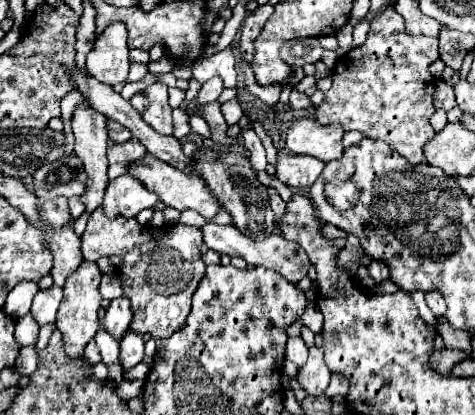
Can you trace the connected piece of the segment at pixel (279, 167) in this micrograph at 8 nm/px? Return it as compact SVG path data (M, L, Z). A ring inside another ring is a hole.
M286 151L276 153L276 179L292 189L310 189L322 173L324 163L308 155L290 155Z

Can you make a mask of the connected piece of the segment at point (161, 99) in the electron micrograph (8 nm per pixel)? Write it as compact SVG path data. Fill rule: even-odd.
M154 83L144 91L150 99L150 109L142 115L142 119L154 127L154 131L162 135L172 135L172 107L168 103L168 87L164 83Z

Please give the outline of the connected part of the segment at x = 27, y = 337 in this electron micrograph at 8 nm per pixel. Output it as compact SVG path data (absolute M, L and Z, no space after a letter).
M30 313L26 317L22 317L22 319L16 321L16 341L22 347L34 345L38 339L38 331L40 331L40 325L32 319Z

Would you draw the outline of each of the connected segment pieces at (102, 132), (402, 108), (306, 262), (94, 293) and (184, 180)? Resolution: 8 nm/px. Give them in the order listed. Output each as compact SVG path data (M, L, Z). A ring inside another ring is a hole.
M82 103L76 107L74 117L72 117L72 131L76 137L76 155L80 157L82 165L84 165L84 173L88 173L88 181L86 181L86 191L80 197L80 201L84 203L84 211L92 213L102 205L102 197L104 197L104 189L108 185L108 159L106 159L106 149L108 149L108 131L106 131L106 117L100 115L98 111L94 111L92 107L84 107Z
M386 7L370 21L366 43L336 61L332 87L316 107L316 119L322 125L342 123L344 131L362 131L370 139L386 141L408 163L422 163L422 149L434 137L430 117L434 113L432 93L436 79L430 73L430 65L436 59L438 39L410 37L404 31L404 19L394 7Z
M206 223L202 227L202 233L204 233L204 243L214 249L214 251L220 251L220 253L228 253L230 257L242 257L246 259L250 265L254 267L266 267L266 269L274 269L278 271L280 275L284 275L290 283L298 283L302 277L308 275L308 267L310 267L310 259L306 255L306 251L294 243L294 241L288 241L284 237L278 237L278 235L270 235L270 237L264 237L260 241L254 241L246 235L242 235L234 225L214 225L214 223Z
M82 261L80 267L68 277L64 285L64 299L60 303L58 315L56 315L56 327L62 333L64 339L64 351L68 353L68 359L82 359L84 347L96 337L98 331L98 309L100 309L100 269L92 261Z
M144 155L136 163L132 163L132 167L128 167L128 173L132 173L134 179L140 179L140 183L144 183L144 187L148 187L148 191L156 193L160 203L164 203L166 207L172 207L172 209L178 209L178 211L192 209L192 211L198 211L206 219L212 219L218 211L218 199L212 197L210 189L206 187L204 179L200 175L190 175L188 177L186 173L176 171L168 163L156 159L154 155Z

